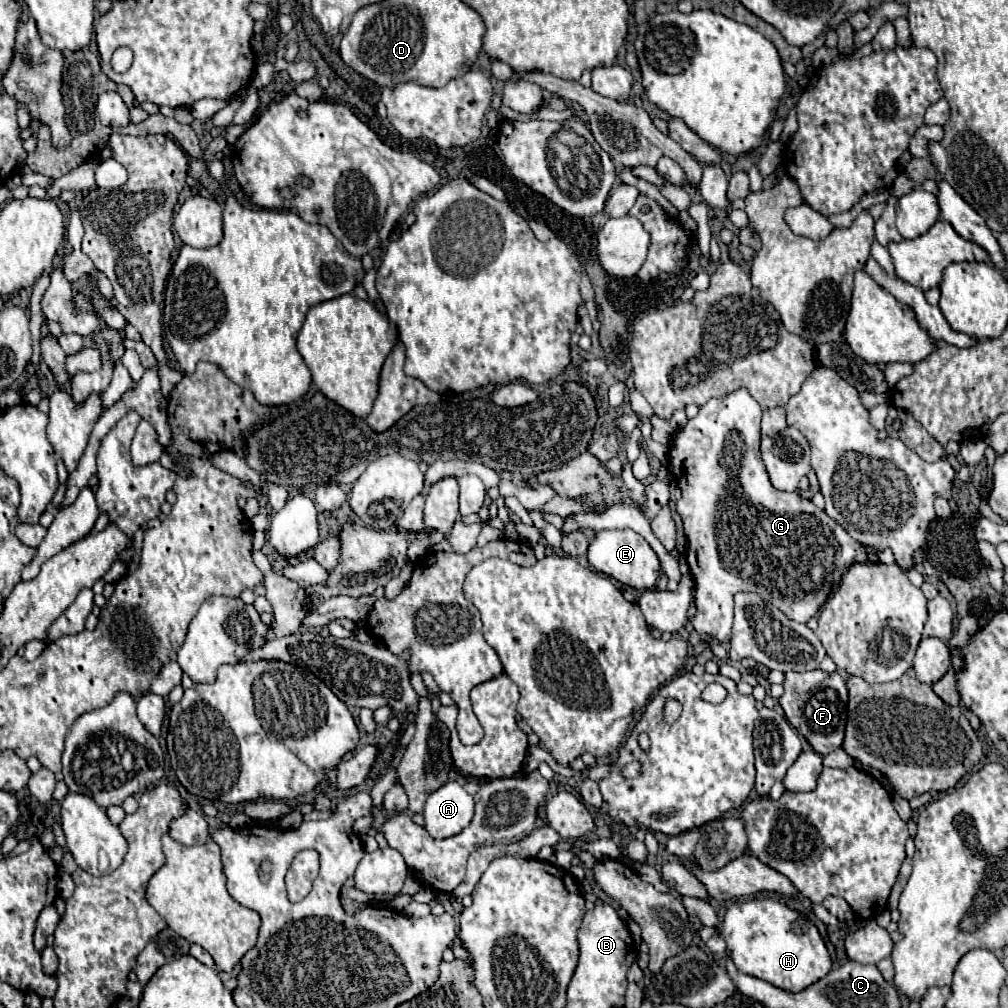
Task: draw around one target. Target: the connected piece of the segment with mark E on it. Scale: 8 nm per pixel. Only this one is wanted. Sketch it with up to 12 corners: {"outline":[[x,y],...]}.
{"outline":[[631,529],[597,531],[589,567],[639,591],[659,557]]}

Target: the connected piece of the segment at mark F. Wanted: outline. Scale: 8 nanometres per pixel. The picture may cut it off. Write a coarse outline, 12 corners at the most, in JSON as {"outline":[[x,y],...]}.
{"outline":[[785,673],[789,723],[827,755],[847,723],[845,679]]}

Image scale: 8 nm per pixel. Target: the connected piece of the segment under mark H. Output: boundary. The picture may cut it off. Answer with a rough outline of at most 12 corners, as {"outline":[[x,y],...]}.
{"outline":[[771,897],[735,901],[737,969],[801,991],[831,969],[817,927]]}

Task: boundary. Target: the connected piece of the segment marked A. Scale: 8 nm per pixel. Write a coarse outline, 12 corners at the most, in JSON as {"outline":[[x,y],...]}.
{"outline":[[449,781],[425,803],[433,839],[461,833],[473,819],[473,797]]}

